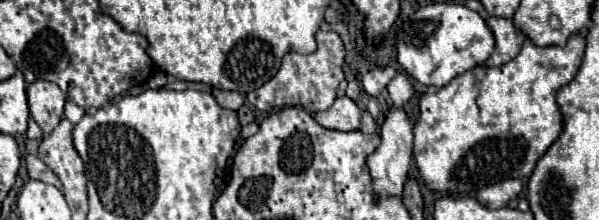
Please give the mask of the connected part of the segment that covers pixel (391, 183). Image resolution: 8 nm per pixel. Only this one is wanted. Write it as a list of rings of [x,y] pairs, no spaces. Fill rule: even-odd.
[[[391,105],[383,123],[381,123],[381,145],[367,159],[369,171],[373,175],[373,187],[375,187],[377,195],[381,195],[381,197],[401,195],[403,185],[405,185],[407,175],[409,175],[411,157],[413,157],[413,121],[411,121],[409,113]]]

